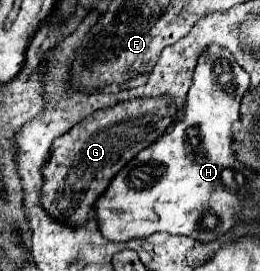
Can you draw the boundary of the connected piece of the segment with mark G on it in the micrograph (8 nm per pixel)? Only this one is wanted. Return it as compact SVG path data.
M163 97L131 99L89 115L53 143L53 157L45 167L43 207L69 225L85 223L97 197L105 193L119 169L165 133L175 119L177 107Z

